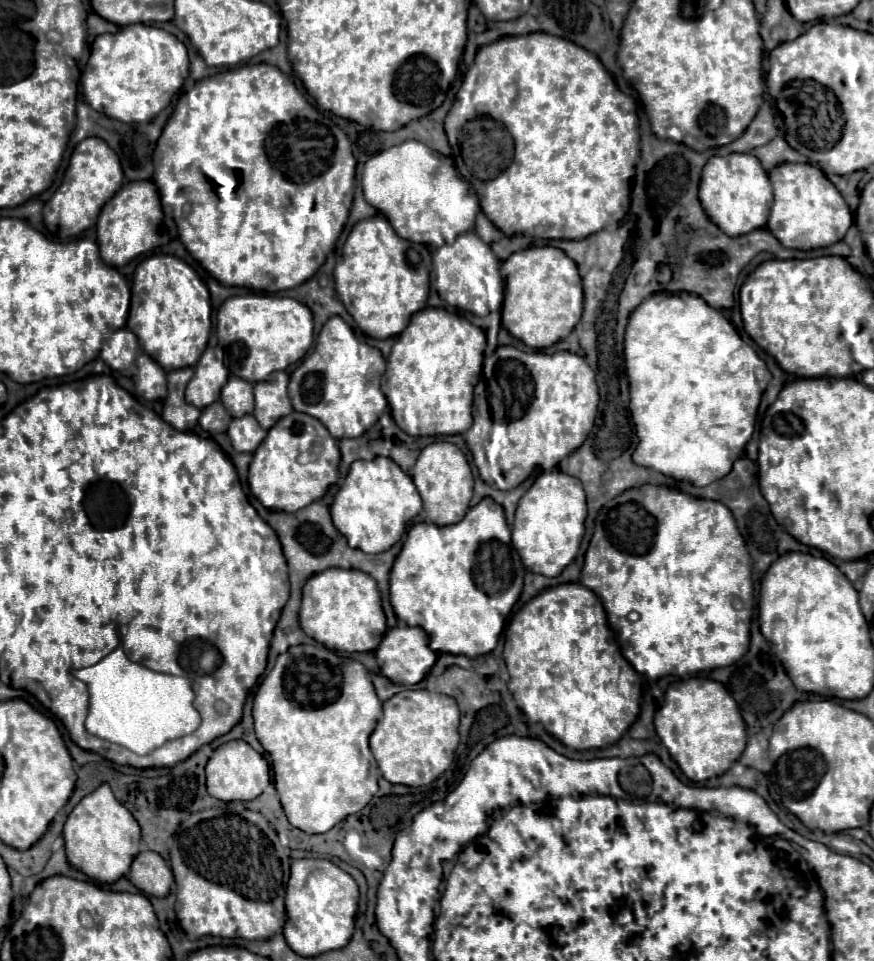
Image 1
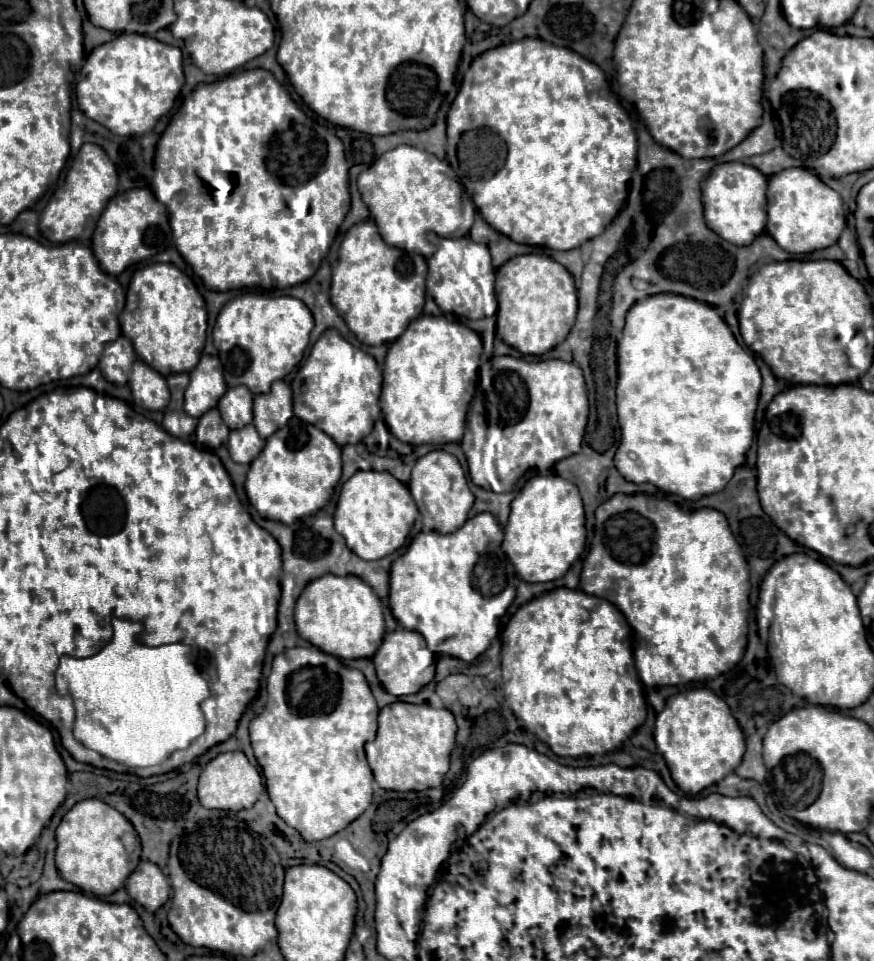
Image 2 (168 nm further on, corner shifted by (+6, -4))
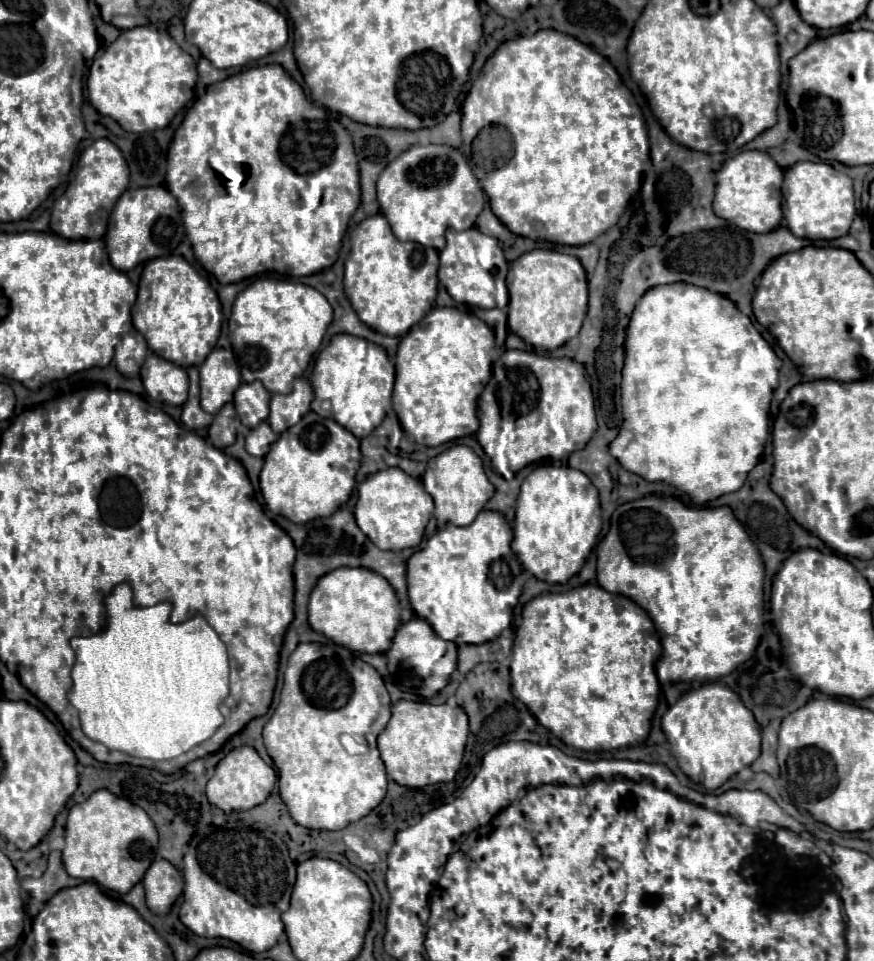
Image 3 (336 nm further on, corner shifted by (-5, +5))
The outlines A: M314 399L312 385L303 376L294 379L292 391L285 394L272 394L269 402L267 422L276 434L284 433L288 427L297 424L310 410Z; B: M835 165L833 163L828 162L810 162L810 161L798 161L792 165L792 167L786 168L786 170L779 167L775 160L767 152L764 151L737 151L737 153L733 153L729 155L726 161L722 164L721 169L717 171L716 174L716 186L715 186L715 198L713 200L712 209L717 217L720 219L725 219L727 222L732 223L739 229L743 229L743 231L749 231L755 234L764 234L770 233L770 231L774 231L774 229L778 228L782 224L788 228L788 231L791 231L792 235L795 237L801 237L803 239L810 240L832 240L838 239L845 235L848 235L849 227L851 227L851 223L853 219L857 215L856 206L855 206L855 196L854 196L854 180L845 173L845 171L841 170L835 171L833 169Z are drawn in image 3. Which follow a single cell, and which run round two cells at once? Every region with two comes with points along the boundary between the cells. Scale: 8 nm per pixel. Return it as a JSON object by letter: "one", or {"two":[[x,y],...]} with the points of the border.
{"A":"one","B":{"two":[[784,170],[780,187],[782,223]]}}

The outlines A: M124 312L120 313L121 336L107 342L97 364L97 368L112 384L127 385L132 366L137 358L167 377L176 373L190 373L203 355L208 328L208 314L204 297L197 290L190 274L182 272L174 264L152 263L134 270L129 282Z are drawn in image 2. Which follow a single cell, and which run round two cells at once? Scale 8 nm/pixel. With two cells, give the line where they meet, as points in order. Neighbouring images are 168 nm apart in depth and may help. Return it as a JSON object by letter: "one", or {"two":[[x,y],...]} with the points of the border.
{"A":{"two":[[121,335],[124,335],[131,342],[134,353],[138,357]]}}

